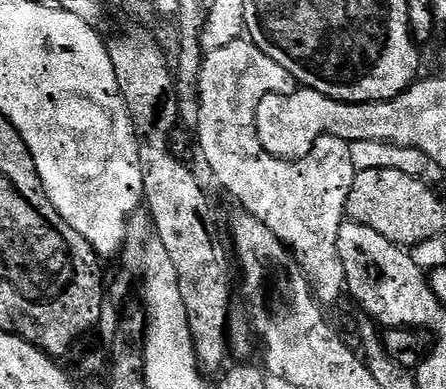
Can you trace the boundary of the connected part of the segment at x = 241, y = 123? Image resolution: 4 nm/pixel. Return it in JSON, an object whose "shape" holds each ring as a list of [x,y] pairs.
{"shape":[[[239,39],[228,46],[207,52],[202,58],[202,70],[198,76],[200,119],[196,135],[198,145],[202,148],[202,157],[207,167],[214,172],[215,179],[242,204],[239,206],[245,212],[264,223],[276,239],[290,250],[298,266],[306,272],[310,286],[323,306],[334,307],[346,289],[338,236],[346,217],[346,204],[356,170],[352,167],[350,142],[339,137],[321,137],[312,151],[308,151],[308,155],[299,161],[281,161],[279,157],[264,151],[256,131],[256,111],[260,107],[260,99],[267,97],[272,87],[290,87],[294,84],[293,75],[284,71],[276,59],[268,59],[268,55],[264,55],[264,51],[260,51],[260,47],[256,47],[249,39]]]}

